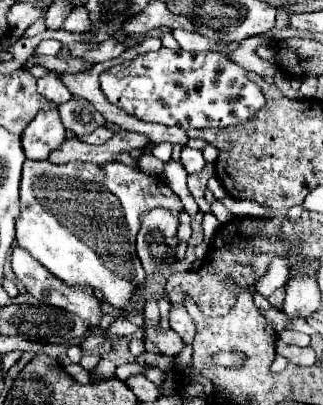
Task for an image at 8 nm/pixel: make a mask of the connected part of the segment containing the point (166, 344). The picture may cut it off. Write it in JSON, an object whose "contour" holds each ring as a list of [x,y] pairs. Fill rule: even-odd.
{"contour":[[[147,328],[147,334],[149,334],[151,342],[155,342],[155,346],[159,348],[159,352],[165,354],[165,356],[175,356],[183,348],[183,340],[173,330],[159,332],[157,328]]]}

